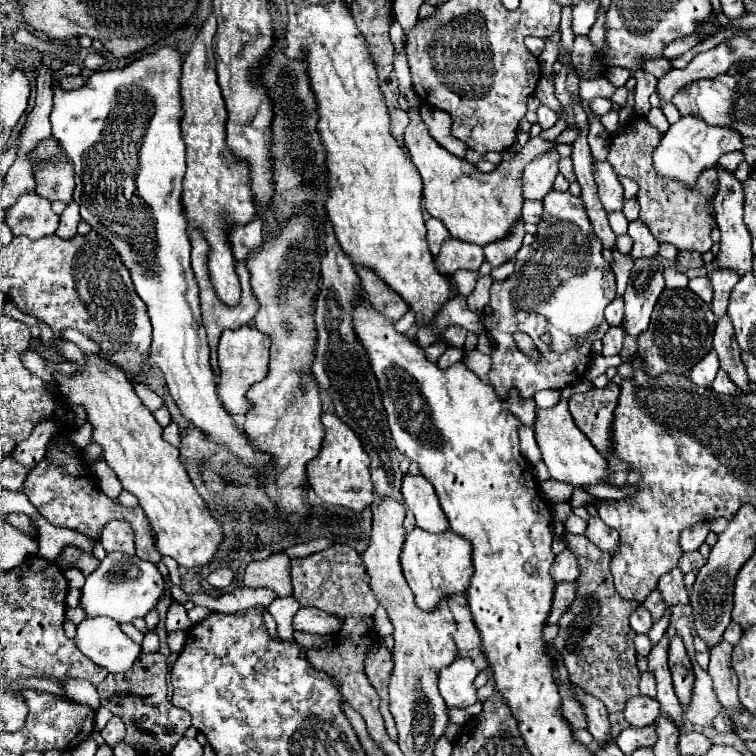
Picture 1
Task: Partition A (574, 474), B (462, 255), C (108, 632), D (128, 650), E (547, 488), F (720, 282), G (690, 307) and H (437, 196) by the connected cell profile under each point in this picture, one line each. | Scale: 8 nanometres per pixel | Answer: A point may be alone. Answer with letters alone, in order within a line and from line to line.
A
B
C D
E
F
G
H

